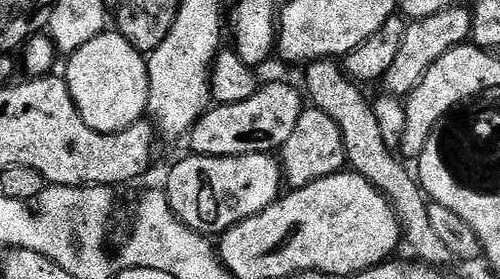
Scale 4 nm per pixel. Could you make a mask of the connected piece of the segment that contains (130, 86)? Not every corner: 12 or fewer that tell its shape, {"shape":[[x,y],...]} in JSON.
{"shape":[[118,32],[66,59],[67,90],[93,132],[144,121],[147,58]]}

